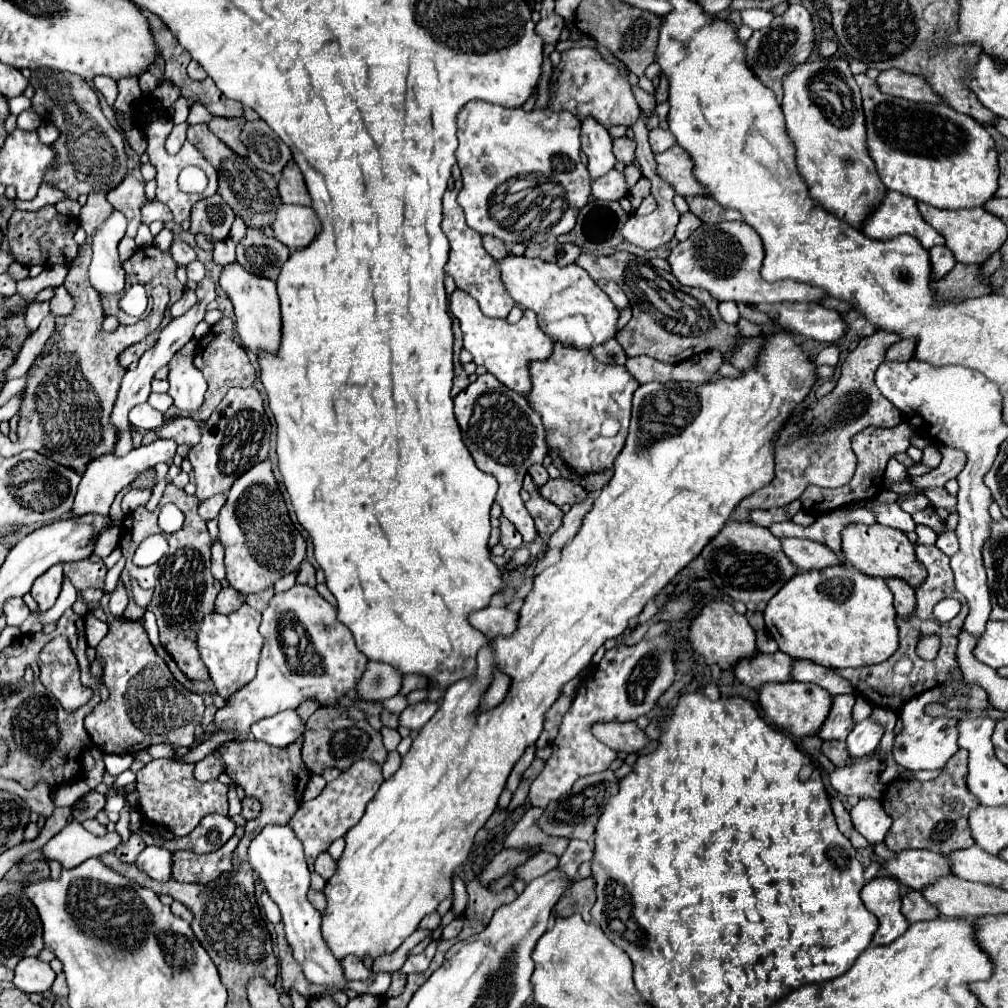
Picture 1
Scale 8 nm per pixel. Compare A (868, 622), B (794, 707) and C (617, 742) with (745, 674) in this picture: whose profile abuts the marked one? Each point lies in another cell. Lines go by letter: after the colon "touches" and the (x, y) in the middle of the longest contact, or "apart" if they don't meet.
A: touches (786, 654)
B: touches (774, 682)
C: apart

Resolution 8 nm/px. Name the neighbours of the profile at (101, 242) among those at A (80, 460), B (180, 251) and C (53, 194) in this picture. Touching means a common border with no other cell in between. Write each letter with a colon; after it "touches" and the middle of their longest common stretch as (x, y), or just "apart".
A: touches (88, 268)
B: apart
C: apart

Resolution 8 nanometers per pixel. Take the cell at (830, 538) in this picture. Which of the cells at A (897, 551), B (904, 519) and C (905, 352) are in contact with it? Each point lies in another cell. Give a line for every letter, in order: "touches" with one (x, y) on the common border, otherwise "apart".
A: touches (850, 526)
B: touches (872, 514)
C: apart

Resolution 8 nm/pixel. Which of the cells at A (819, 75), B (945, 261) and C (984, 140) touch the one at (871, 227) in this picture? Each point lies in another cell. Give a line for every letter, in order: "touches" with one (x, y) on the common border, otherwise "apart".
A: touches (872, 208)
B: touches (936, 245)
C: touches (904, 195)

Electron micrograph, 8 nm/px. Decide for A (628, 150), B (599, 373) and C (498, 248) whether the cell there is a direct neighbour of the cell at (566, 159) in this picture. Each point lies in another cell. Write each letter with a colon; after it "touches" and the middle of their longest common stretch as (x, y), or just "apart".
A: apart
B: apart
C: touches (497, 237)

